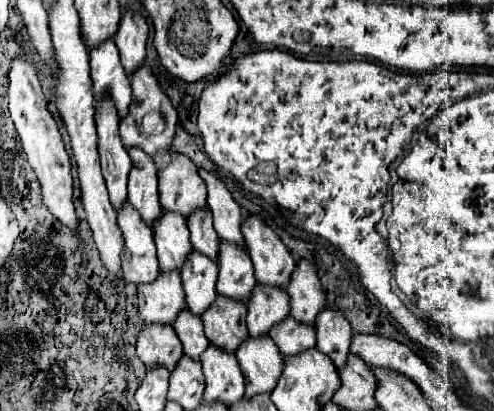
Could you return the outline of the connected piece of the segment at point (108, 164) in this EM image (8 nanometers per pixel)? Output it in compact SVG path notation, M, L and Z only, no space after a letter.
M101 100L101 104L95 104L95 122L97 122L103 178L107 182L113 208L121 210L127 204L127 178L133 162L129 152L121 144L119 118L109 100Z

